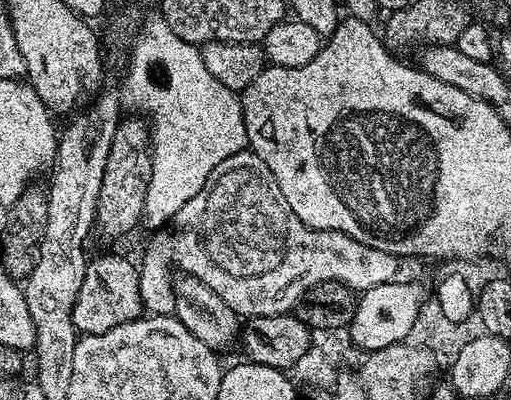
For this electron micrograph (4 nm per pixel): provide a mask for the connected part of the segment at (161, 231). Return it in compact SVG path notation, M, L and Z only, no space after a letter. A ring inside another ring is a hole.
M243 151L236 155L230 155L228 159L220 162L212 171L212 175L208 175L208 179L204 183L202 190L196 195L192 195L192 199L188 199L188 203L184 203L184 207L180 207L180 211L176 211L176 215L172 215L167 224L155 228L151 233L154 234L151 235L150 242L146 245L146 254L143 255L142 261L140 260L138 271L142 304L145 312L150 315L173 314L174 290L172 288L172 272L170 273L170 268L173 265L179 265L179 270L182 273L191 273L196 279L200 279L200 283L212 287L212 291L216 291L216 295L220 295L220 299L224 299L224 303L228 303L228 307L232 307L232 311L236 311L239 318L242 319L267 317L268 315L280 315L281 313L291 312L303 295L312 287L316 287L316 283L339 281L352 290L365 291L376 287L380 283L393 281L399 276L399 258L394 257L388 251L376 251L372 247L368 247L364 243L352 239L346 233L332 231L331 229L313 229L302 222L294 214L292 207L288 207L288 199L284 199L284 191L280 191L280 183L276 179L276 175L272 175L272 171L268 171L268 163L264 163L264 159L260 159L260 155L256 155L252 151Z

